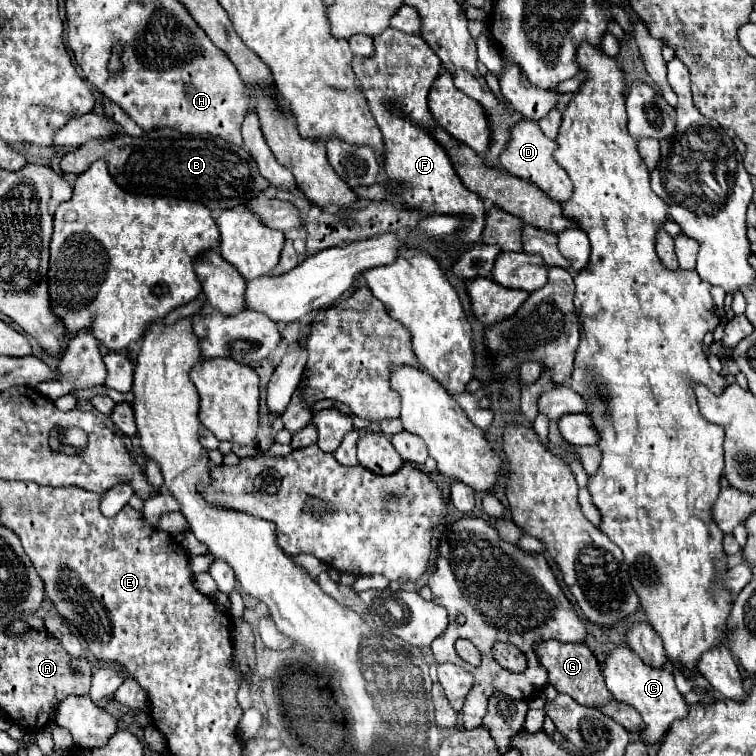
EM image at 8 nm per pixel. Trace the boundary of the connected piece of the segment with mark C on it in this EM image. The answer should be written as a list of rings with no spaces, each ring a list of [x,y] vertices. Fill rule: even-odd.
[[[615,646],[605,662],[603,662],[603,676],[607,682],[607,688],[611,690],[611,694],[615,696],[615,700],[625,702],[629,706],[633,706],[645,726],[641,732],[641,740],[643,742],[657,742],[663,738],[663,734],[669,730],[673,720],[685,718],[687,714],[687,704],[683,700],[683,696],[679,694],[677,686],[675,686],[675,676],[669,668],[653,668],[653,666],[645,666],[645,662],[629,648],[629,646]]]

